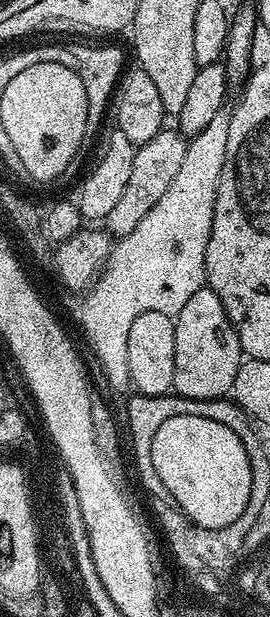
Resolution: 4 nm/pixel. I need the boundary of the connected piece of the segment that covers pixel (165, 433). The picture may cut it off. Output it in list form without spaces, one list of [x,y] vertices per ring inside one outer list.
[[[169,418],[162,423],[157,434],[153,434],[152,458],[153,467],[164,487],[169,490],[175,507],[181,509],[197,526],[224,528],[229,526],[229,522],[237,522],[237,518],[241,518],[250,498],[251,464],[241,438],[237,438],[229,426],[221,426],[221,422],[213,422],[210,418]]]

